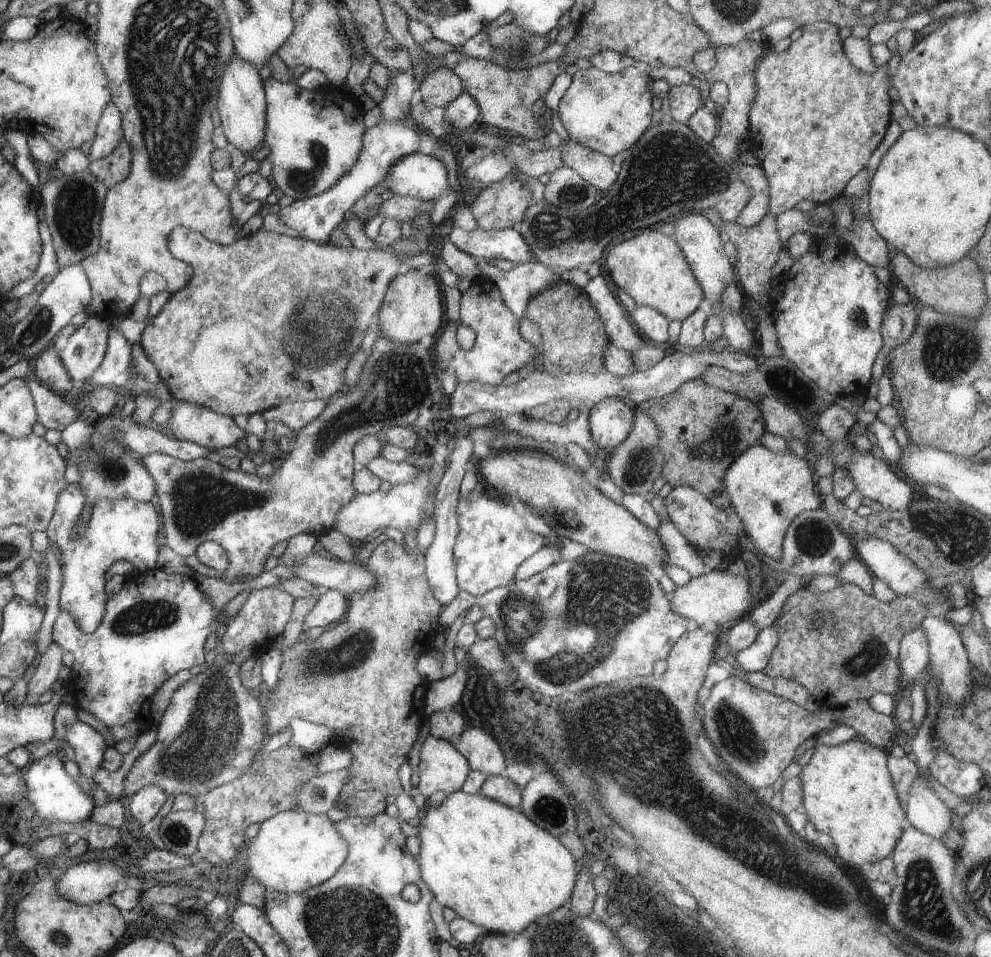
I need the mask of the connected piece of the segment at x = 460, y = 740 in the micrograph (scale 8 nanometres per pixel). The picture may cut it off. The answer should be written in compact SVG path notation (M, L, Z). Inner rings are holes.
M468 727L451 742L468 760L470 768L490 775L500 775L506 768L506 756L496 737L485 728Z

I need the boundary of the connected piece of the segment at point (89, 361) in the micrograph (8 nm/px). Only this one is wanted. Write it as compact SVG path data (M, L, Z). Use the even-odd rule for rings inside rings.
M90 316L86 323L60 343L57 353L74 383L86 383L102 364L110 328L111 322Z

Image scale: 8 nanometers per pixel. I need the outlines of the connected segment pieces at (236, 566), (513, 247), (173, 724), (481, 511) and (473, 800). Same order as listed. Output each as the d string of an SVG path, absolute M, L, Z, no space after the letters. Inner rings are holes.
M379 336L378 344L368 356L366 370L358 384L351 389L344 388L328 402L325 412L316 421L297 430L292 452L276 459L276 469L269 478L259 478L256 474L247 474L240 469L227 469L204 457L182 462L181 459L164 453L140 456L146 470L153 475L154 482L157 483L156 498L164 522L162 528L163 534L166 534L165 544L185 558L196 554L198 545L204 541L220 543L229 559L229 565L221 579L228 584L254 580L267 570L264 564L278 542L288 541L302 533L318 538L333 530L341 510L358 494L353 485L353 476L357 469L353 459L354 445L365 435L376 435L381 430L392 427L392 424L410 427L418 418L420 408L430 408L434 404L432 396L438 388L441 388L440 371L431 348L427 349L420 343L398 346Z
M454 226L448 241L482 264L495 258L511 260L516 265L533 260L532 251L524 237L513 228L486 230L480 227L465 231Z
M217 655L212 666L208 666L199 675L191 676L182 686L174 691L170 704L166 708L156 727L157 736L154 744L142 753L127 773L126 784L123 784L124 794L121 801L128 800L143 786L154 785L167 792L169 796L188 794L202 798L206 793L236 781L249 772L253 766L256 754L266 742L267 716L265 708L252 692L248 692L238 678L238 663L232 662L233 655Z
M482 495L476 502L469 496L466 500L459 498L457 515L459 535L453 548L455 571L461 590L472 596L477 597L493 588L508 585L514 580L518 566L542 548L544 537L530 532L524 516L512 504L504 504L502 500L492 500Z
M454 791L446 794L446 798L435 807L428 807L416 820L419 826L417 837L420 839L420 853L415 859L420 865L420 872L426 886L432 891L436 902L444 907L452 908L458 916L473 922L474 924L487 928L490 933L517 933L524 930L534 919L547 915L564 904L568 904L573 893L578 872L576 872L576 860L572 853L549 832L534 824L520 809L513 809L494 799L485 797L481 792L468 794L466 791Z

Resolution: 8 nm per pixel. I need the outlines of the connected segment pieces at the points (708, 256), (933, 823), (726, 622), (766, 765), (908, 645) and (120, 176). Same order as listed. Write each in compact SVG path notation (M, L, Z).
M703 213L678 215L673 219L676 224L673 237L684 253L694 278L702 289L703 296L706 296L712 305L722 302L721 296L724 294L726 286L736 281L736 274L733 260L726 252L726 242L723 240L719 228L710 222Z
M927 774L922 777L912 783L909 797L904 801L905 814L912 828L942 841L957 819L934 789L928 787L930 779Z
M711 570L709 573L692 577L686 584L677 586L670 595L671 609L674 614L694 620L696 624L717 624L726 628L738 621L748 609L755 606L756 596L750 594L749 579L726 571Z
M735 676L715 683L710 696L704 703L705 715L700 718L702 728L706 728L706 736L716 744L724 746L732 752L718 752L724 760L726 768L746 783L751 790L760 794L766 788L774 786L784 769L794 761L796 749L807 738L817 737L831 725L840 723L853 726L867 742L888 751L895 743L894 717L882 716L876 712L868 701L852 701L843 707L830 708L826 705L816 712L810 712L789 700L775 694L760 690Z
M921 624L910 629L902 637L899 644L899 665L904 689L912 686L913 678L929 665L929 642Z
M122 139L106 158L93 161L88 170L108 189L111 189L129 176L130 160L132 160L132 148Z

